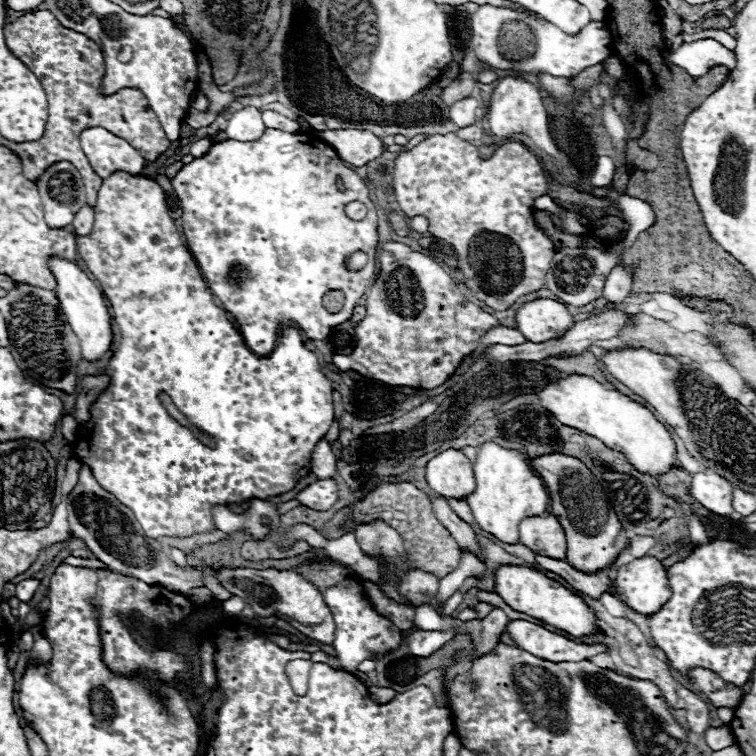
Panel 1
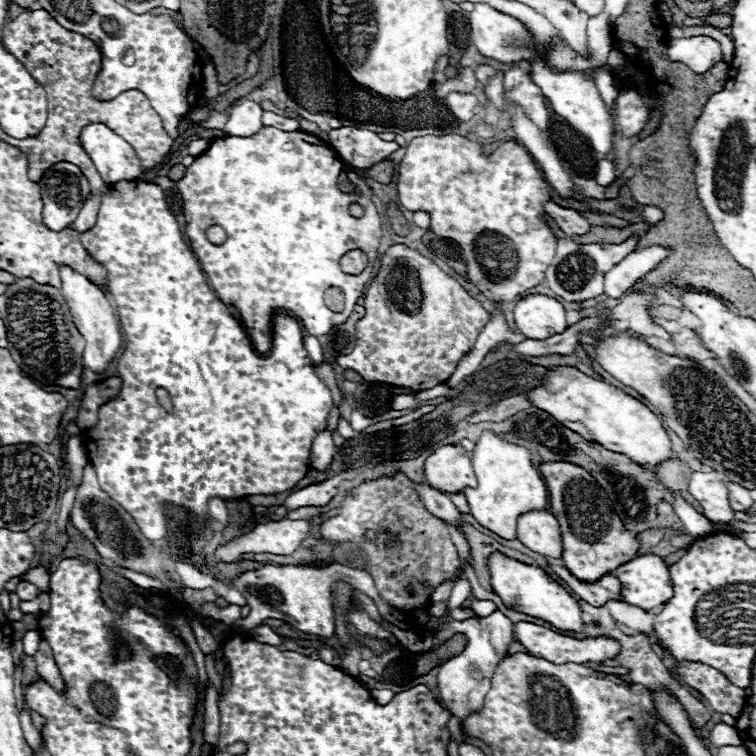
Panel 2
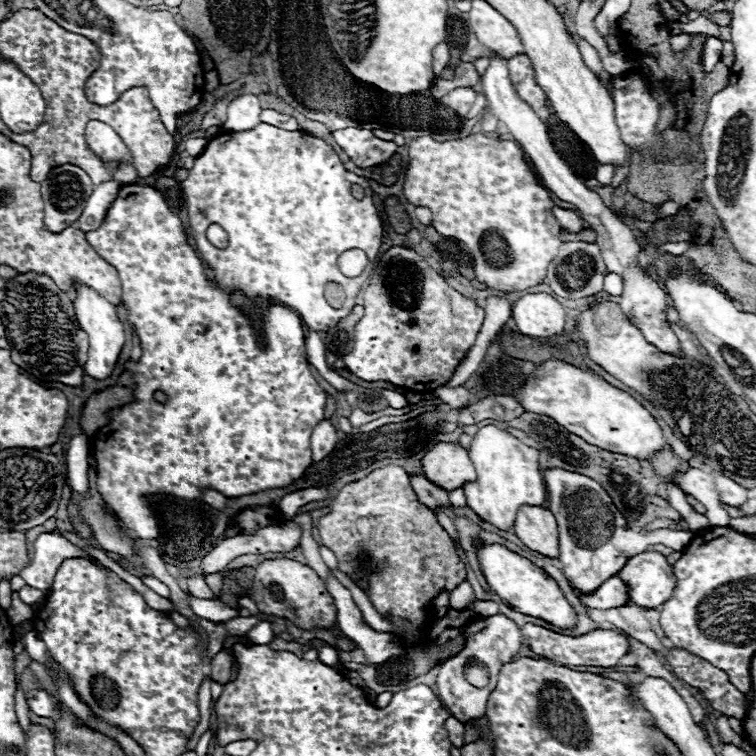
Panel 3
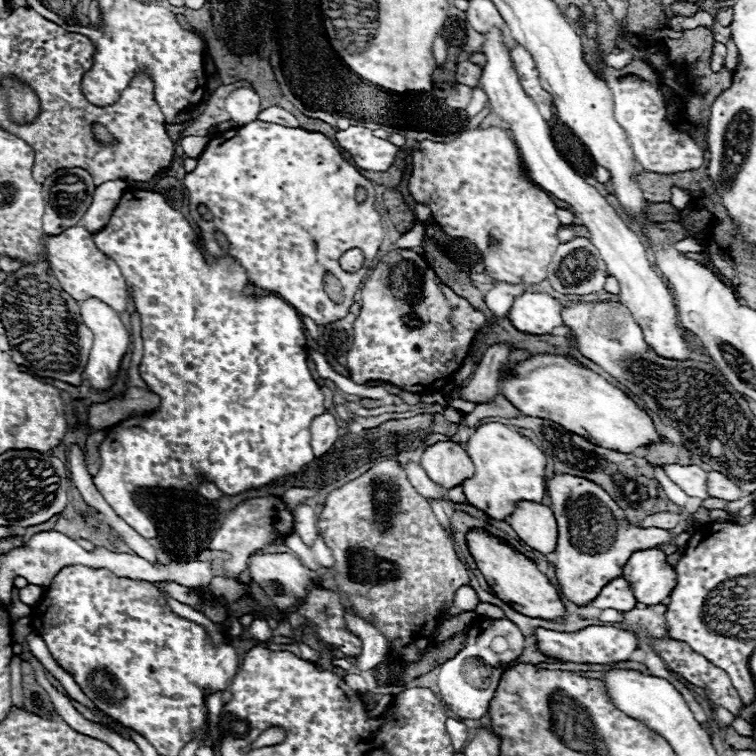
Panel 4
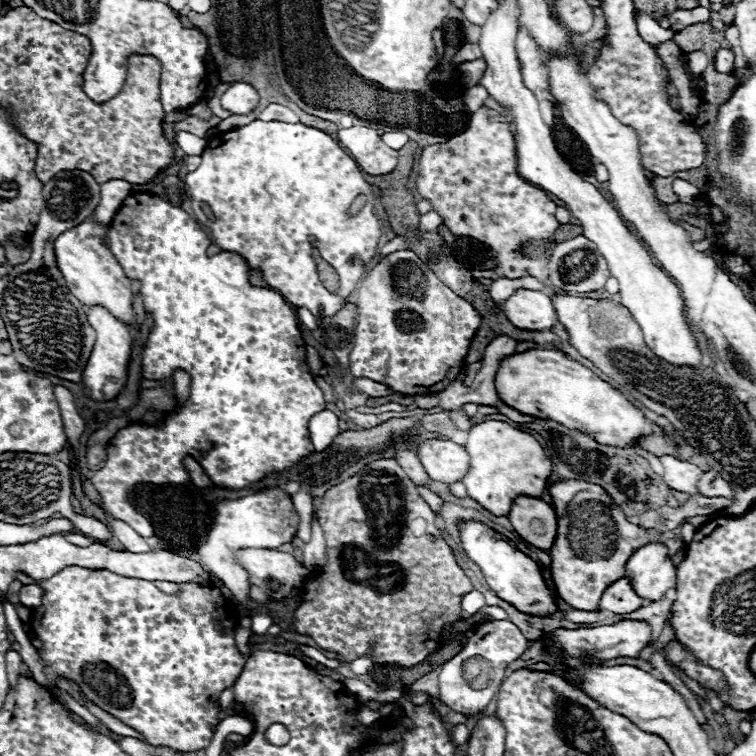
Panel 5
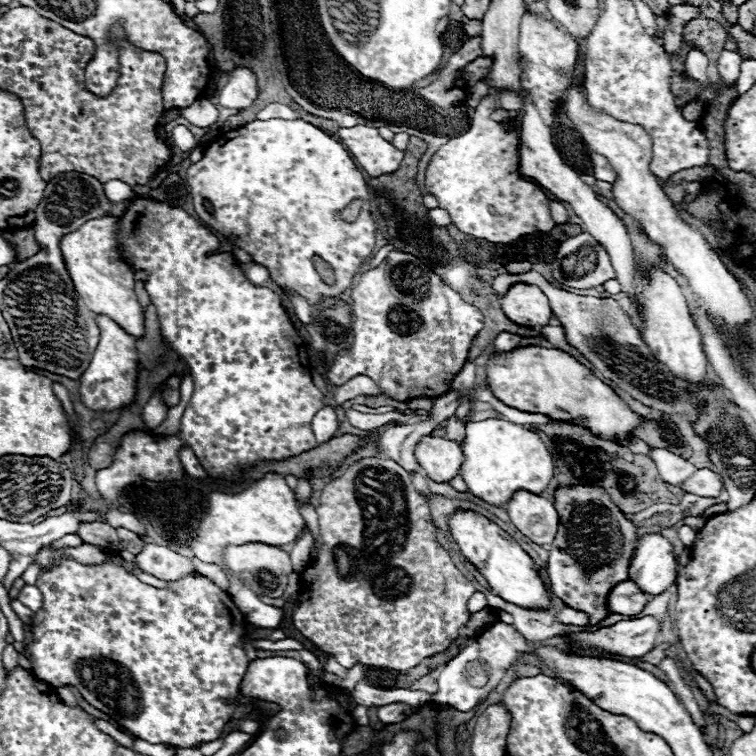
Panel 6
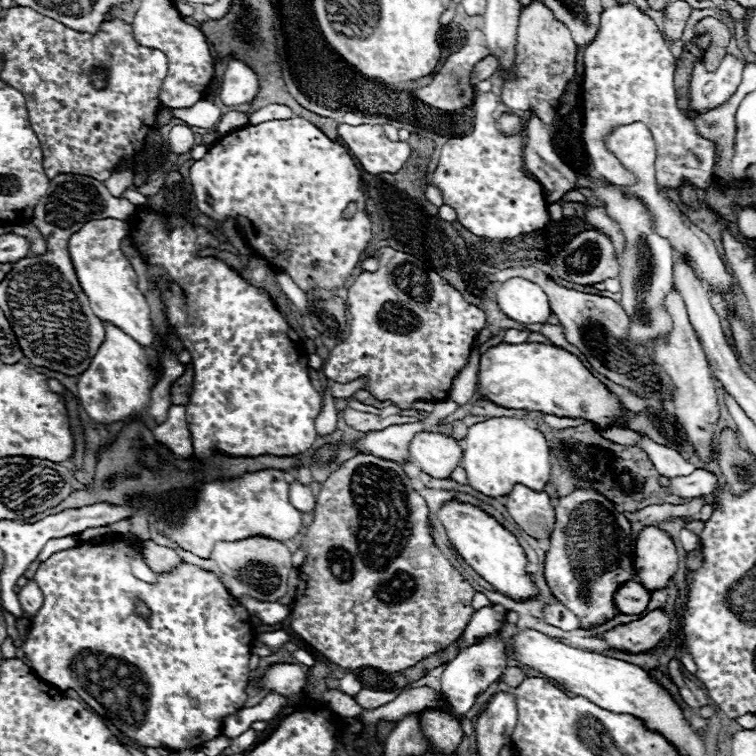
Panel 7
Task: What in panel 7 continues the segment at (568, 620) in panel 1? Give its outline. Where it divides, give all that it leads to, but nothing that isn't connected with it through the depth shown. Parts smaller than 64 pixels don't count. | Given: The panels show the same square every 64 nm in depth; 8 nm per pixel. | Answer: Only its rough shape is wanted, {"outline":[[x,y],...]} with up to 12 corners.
{"outline":[[450,500],[438,520],[456,552],[498,592],[536,594],[516,536]]}

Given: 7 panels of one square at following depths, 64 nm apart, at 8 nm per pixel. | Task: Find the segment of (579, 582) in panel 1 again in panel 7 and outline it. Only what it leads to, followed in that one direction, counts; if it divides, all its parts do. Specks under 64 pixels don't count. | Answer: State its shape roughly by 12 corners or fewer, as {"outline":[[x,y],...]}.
{"outline":[[634,580],[616,594],[622,614],[642,614],[650,592]]}

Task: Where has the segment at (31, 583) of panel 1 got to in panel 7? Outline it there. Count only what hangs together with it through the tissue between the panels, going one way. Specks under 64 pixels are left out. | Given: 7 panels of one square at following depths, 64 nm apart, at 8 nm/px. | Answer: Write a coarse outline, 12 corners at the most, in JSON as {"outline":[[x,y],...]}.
{"outline":[[34,580],[18,592],[22,610],[32,618],[44,596]]}

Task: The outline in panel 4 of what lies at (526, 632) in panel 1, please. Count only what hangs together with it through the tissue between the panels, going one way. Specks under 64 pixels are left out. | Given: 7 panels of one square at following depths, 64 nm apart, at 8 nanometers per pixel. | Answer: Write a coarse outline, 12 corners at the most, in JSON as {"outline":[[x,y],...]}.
{"outline":[[616,626],[536,630],[542,654],[576,664],[614,664],[638,648]]}

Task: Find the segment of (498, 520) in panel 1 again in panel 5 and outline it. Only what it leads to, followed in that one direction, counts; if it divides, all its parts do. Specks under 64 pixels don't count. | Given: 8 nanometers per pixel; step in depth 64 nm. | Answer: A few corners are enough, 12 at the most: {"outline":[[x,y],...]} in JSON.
{"outline":[[500,420],[472,424],[468,496],[506,516],[540,498],[552,462],[532,434]]}

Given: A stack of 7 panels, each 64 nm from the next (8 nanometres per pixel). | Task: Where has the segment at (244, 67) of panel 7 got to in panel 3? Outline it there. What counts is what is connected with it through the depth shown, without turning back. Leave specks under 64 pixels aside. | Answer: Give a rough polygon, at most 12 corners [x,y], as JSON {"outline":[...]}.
{"outline":[[238,94],[228,104],[230,132],[260,124],[260,102]]}

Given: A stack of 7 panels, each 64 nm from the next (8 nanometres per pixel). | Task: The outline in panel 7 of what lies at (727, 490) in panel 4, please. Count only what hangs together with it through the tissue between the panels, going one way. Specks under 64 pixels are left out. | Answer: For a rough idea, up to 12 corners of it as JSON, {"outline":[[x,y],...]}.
{"outline":[[702,468],[670,480],[680,498],[714,494],[718,478]]}

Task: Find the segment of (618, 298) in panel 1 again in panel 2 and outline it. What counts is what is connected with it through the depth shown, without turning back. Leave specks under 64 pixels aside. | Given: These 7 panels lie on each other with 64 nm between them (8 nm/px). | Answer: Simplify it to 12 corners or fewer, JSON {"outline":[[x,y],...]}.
{"outline":[[652,248],[628,254],[604,276],[620,298],[656,260]]}

